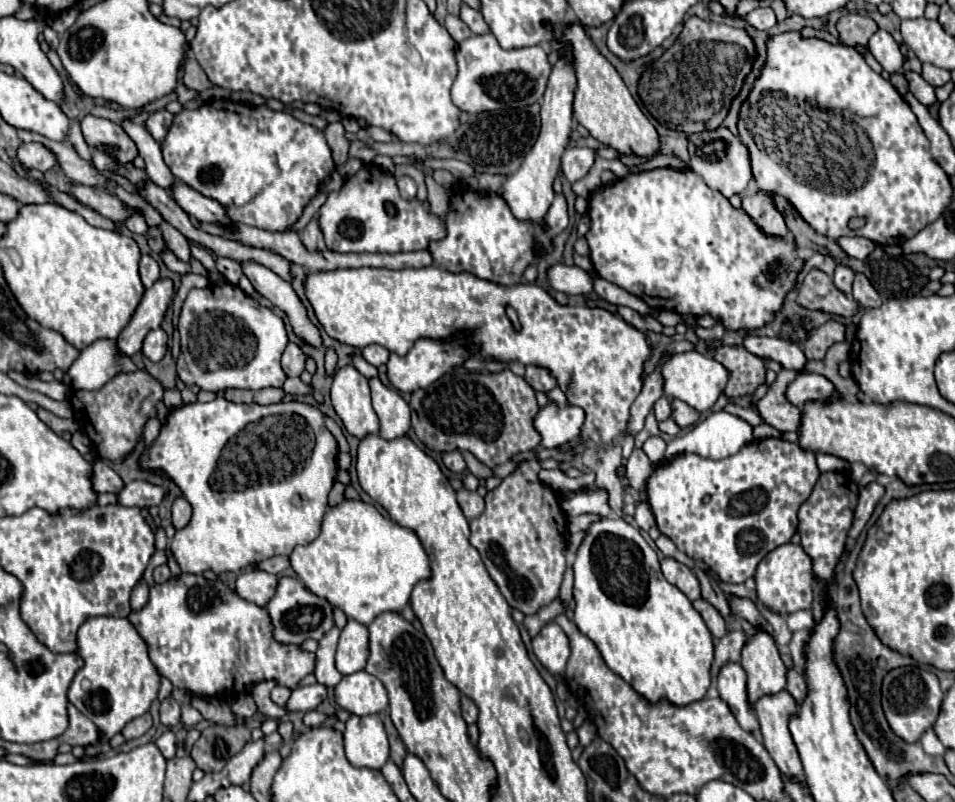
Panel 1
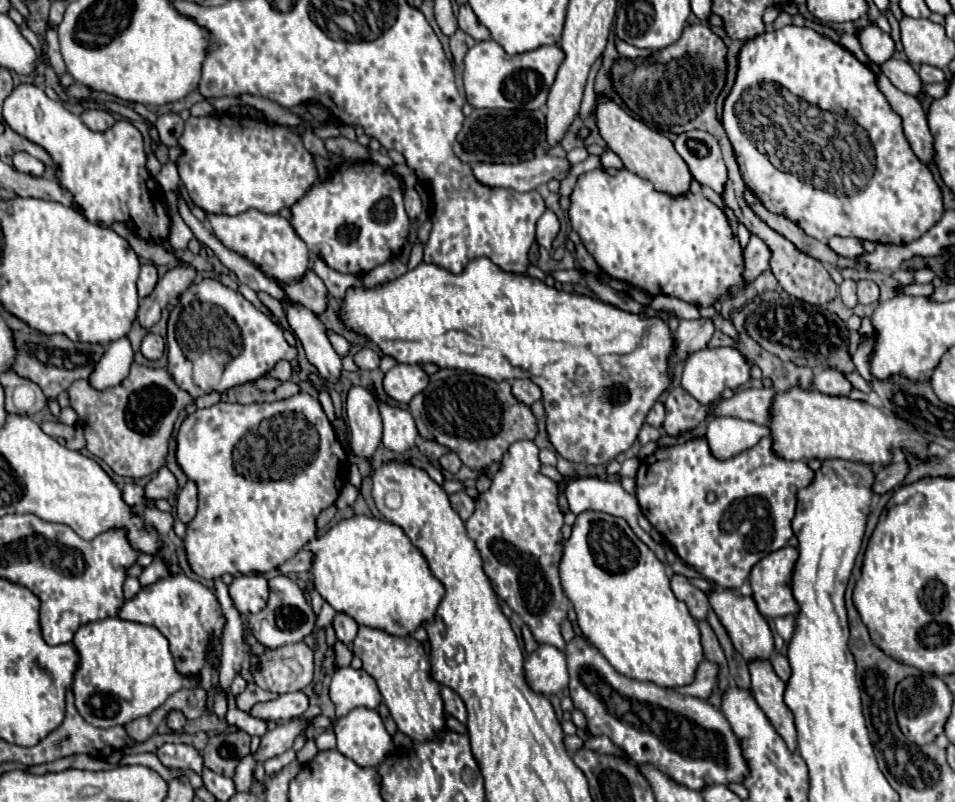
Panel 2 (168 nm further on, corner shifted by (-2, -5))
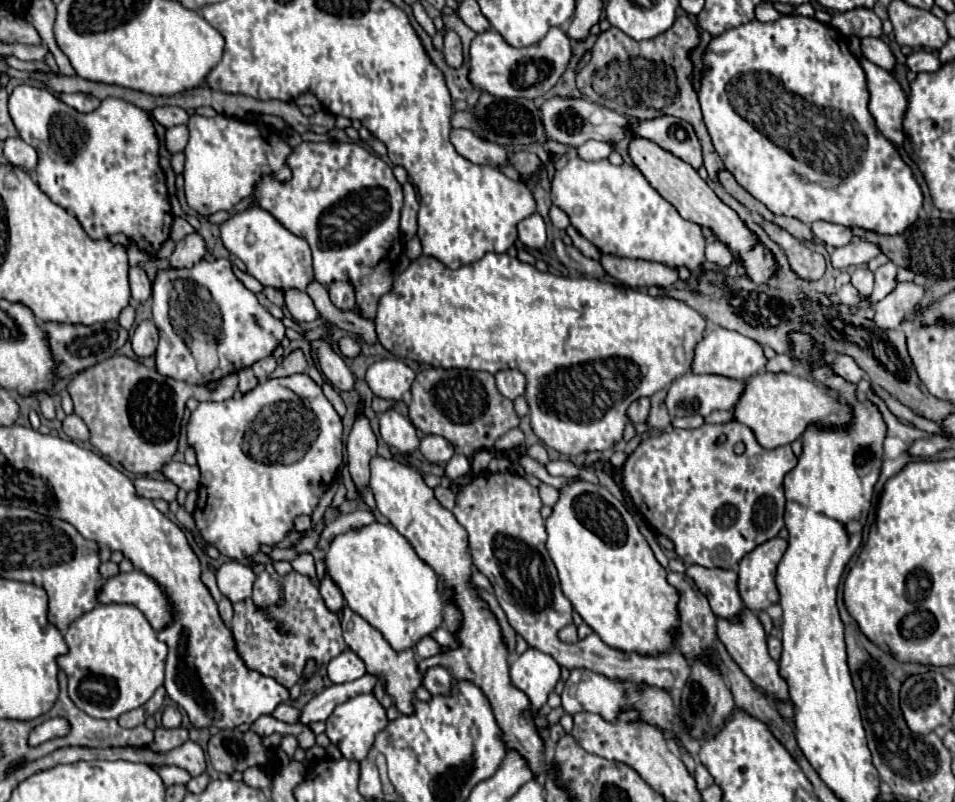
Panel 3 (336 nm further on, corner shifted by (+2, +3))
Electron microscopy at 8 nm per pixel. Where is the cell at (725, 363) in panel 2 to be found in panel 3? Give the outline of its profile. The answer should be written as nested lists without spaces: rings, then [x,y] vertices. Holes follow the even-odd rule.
[[[716,326],[696,346],[692,372],[712,372],[712,374],[720,374],[726,378],[734,378],[734,380],[744,380],[748,376],[762,372],[766,368],[766,364],[768,364],[768,360],[762,352],[762,346],[756,340],[752,340],[740,332]]]

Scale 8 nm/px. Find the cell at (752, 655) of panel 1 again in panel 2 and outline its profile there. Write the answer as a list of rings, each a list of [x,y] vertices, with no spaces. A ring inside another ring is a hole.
[[[730,590],[712,592],[708,598],[710,598],[710,604],[712,604],[716,616],[720,618],[720,622],[728,630],[728,636],[730,636],[734,648],[742,654],[742,658],[746,662],[770,660],[772,658],[772,652],[774,652],[774,636],[772,636],[772,630],[770,630],[768,622],[766,622],[766,618],[758,612],[758,606],[756,606],[754,598],[734,596]]]

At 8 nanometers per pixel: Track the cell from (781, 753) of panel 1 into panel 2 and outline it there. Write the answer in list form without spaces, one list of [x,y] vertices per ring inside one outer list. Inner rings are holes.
[[[760,662],[760,664],[750,664],[750,674],[752,674],[752,694],[774,726],[774,730],[782,736],[790,752],[796,752],[798,740],[796,740],[796,728],[792,720],[792,712],[788,712],[784,704],[784,692],[786,684],[776,676],[772,670],[770,662]]]

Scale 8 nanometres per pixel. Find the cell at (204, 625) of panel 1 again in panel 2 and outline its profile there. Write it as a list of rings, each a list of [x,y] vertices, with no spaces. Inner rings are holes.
[[[170,574],[168,578],[162,578],[156,584],[142,588],[136,598],[124,602],[120,618],[158,628],[168,638],[170,652],[176,660],[176,670],[182,676],[200,674],[206,664],[210,640],[220,642],[222,630],[226,626],[226,618],[214,592],[204,584],[188,578],[186,574]]]

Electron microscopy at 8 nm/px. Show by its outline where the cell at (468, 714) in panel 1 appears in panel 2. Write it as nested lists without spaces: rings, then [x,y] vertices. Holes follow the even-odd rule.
[[[442,688],[442,700],[444,700],[444,708],[446,708],[448,714],[452,714],[454,718],[458,718],[462,724],[468,722],[466,706],[460,700],[460,696],[456,696],[456,692],[452,692],[450,688]]]

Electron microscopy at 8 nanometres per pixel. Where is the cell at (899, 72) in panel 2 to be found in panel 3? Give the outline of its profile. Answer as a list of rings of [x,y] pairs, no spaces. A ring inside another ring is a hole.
[[[860,38],[860,48],[862,48],[862,54],[876,66],[884,68],[884,70],[892,70],[896,60],[894,60],[894,54],[890,52],[890,48],[880,40],[880,38]]]

